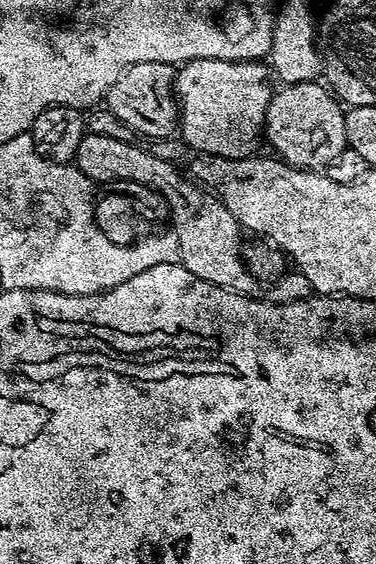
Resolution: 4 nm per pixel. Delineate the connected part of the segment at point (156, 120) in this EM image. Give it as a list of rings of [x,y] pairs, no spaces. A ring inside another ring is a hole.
[[[141,62],[129,66],[119,75],[117,82],[109,86],[105,105],[125,127],[143,136],[167,136],[179,118],[175,98],[176,71],[176,65],[165,62]]]

